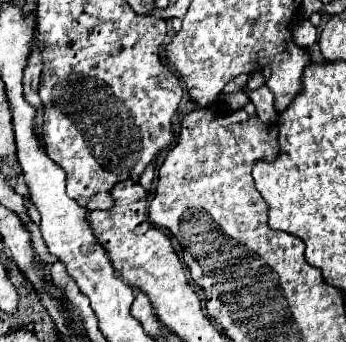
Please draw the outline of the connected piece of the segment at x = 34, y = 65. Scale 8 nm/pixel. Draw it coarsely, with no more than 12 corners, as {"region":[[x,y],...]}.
{"region":[[34,42],[24,70],[24,96],[38,110],[36,132],[42,126],[42,102],[38,98],[40,56]]}

